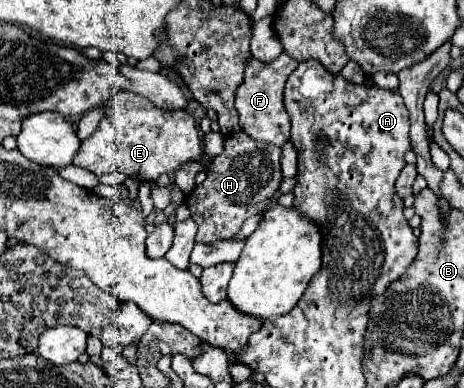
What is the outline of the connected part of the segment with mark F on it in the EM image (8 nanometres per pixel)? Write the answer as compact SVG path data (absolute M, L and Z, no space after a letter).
M286 53L272 63L260 63L252 57L246 61L244 81L236 91L236 111L246 135L276 147L282 147L282 143L290 139L290 115L284 109L284 83L296 67L298 61Z

